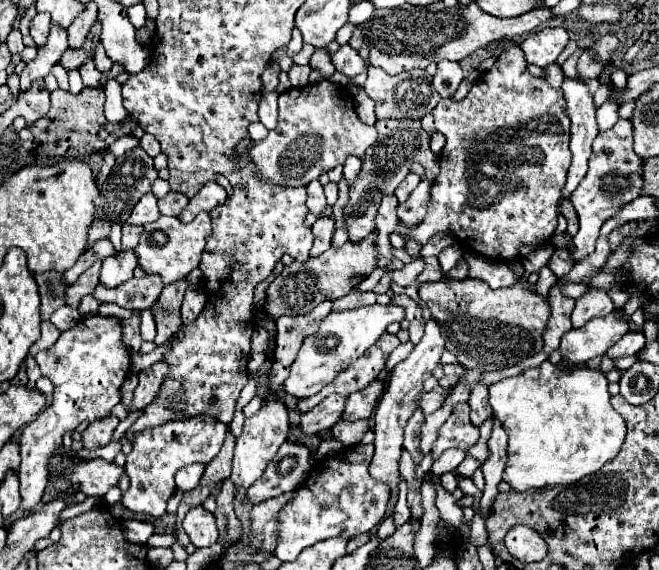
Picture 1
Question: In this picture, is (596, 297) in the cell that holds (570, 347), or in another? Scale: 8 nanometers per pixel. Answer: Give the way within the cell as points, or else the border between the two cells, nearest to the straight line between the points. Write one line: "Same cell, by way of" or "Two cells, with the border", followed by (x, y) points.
Two cells, with the border (573, 328), (580, 328), (592, 319), (607, 317), (610, 313), (616, 312)

